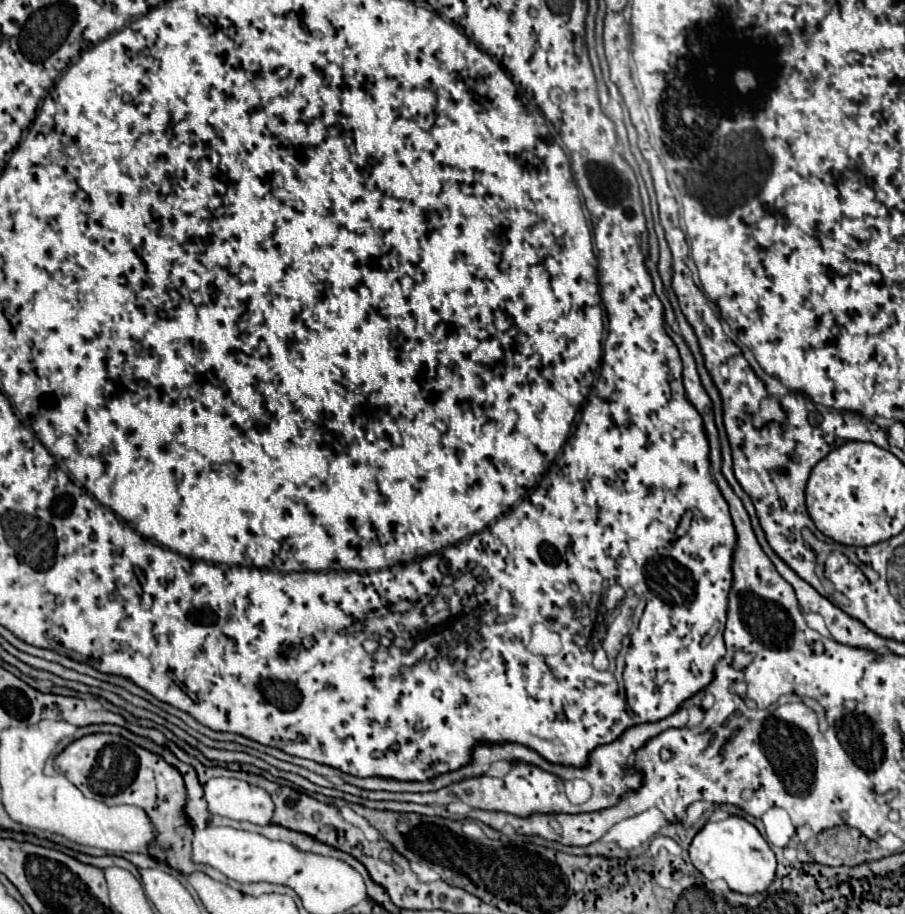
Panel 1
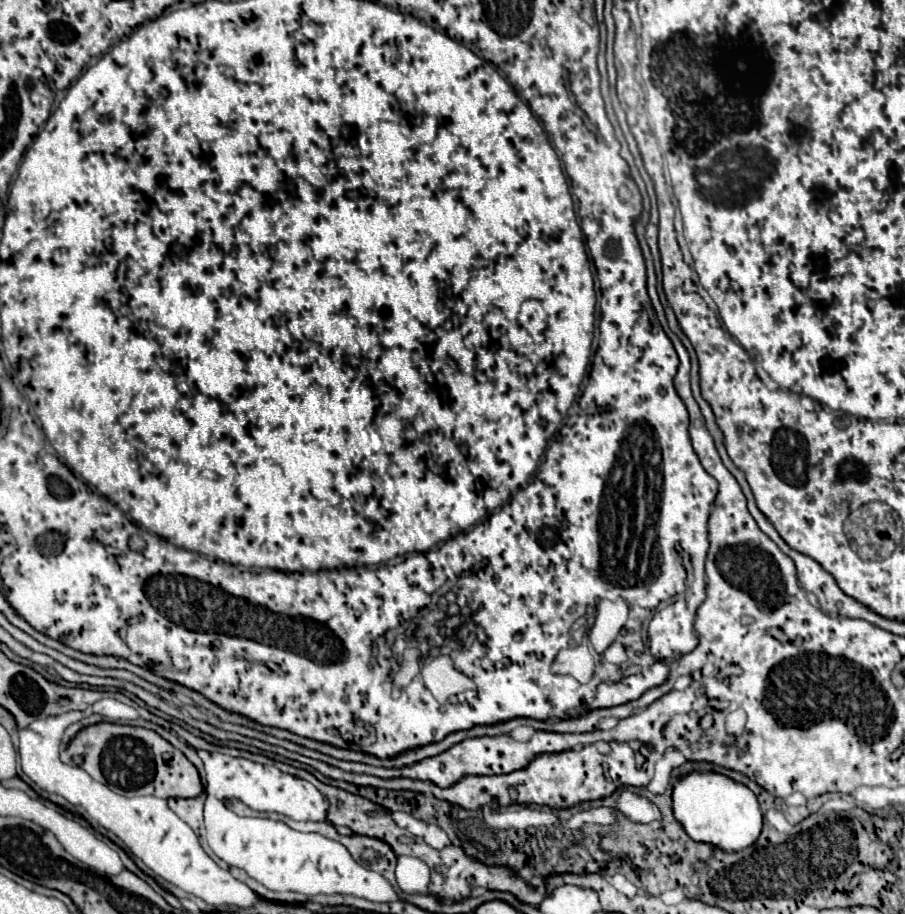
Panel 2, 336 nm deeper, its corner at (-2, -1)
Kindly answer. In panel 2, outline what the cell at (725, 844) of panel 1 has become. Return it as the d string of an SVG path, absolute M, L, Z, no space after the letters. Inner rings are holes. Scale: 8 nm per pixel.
M690 772L682 776L672 790L672 808L676 820L692 840L716 844L716 848L724 848L726 852L738 852L754 844L762 830L762 812L754 792L716 772Z

